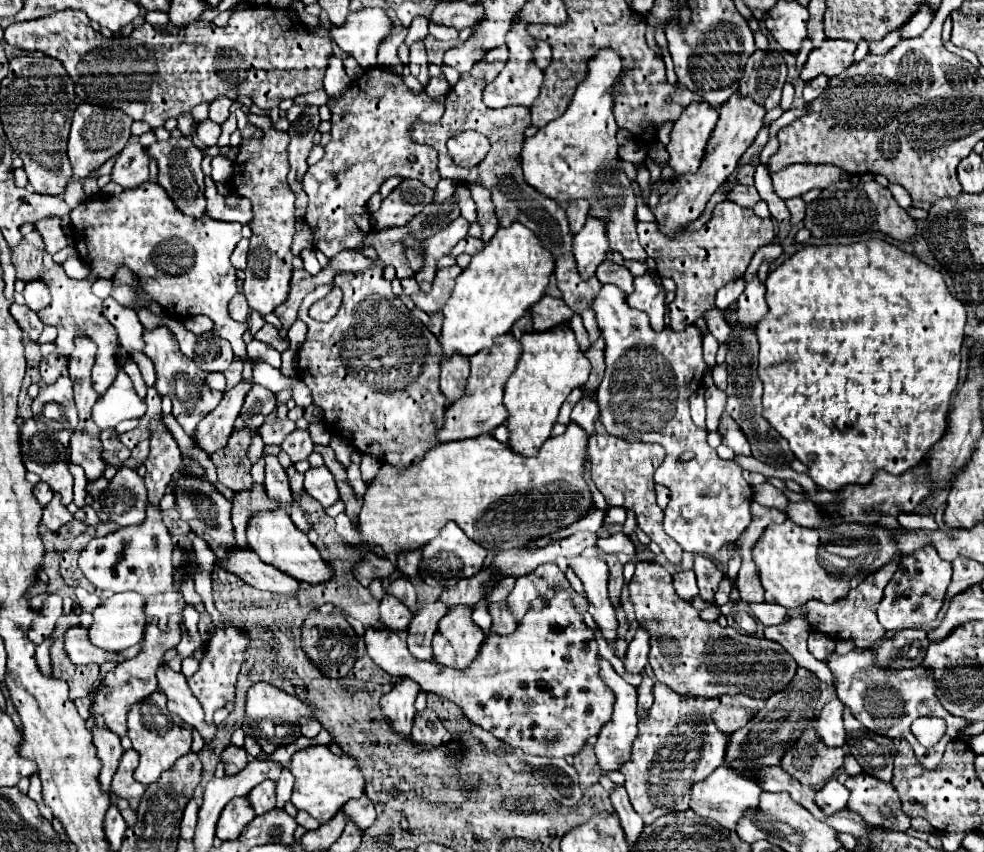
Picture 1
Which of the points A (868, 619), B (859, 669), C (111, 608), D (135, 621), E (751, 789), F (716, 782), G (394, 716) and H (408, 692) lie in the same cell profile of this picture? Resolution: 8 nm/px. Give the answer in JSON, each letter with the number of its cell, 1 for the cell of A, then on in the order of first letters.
{"A":1,"B":2,"C":3,"D":3,"E":4,"F":4,"G":5,"H":5}

